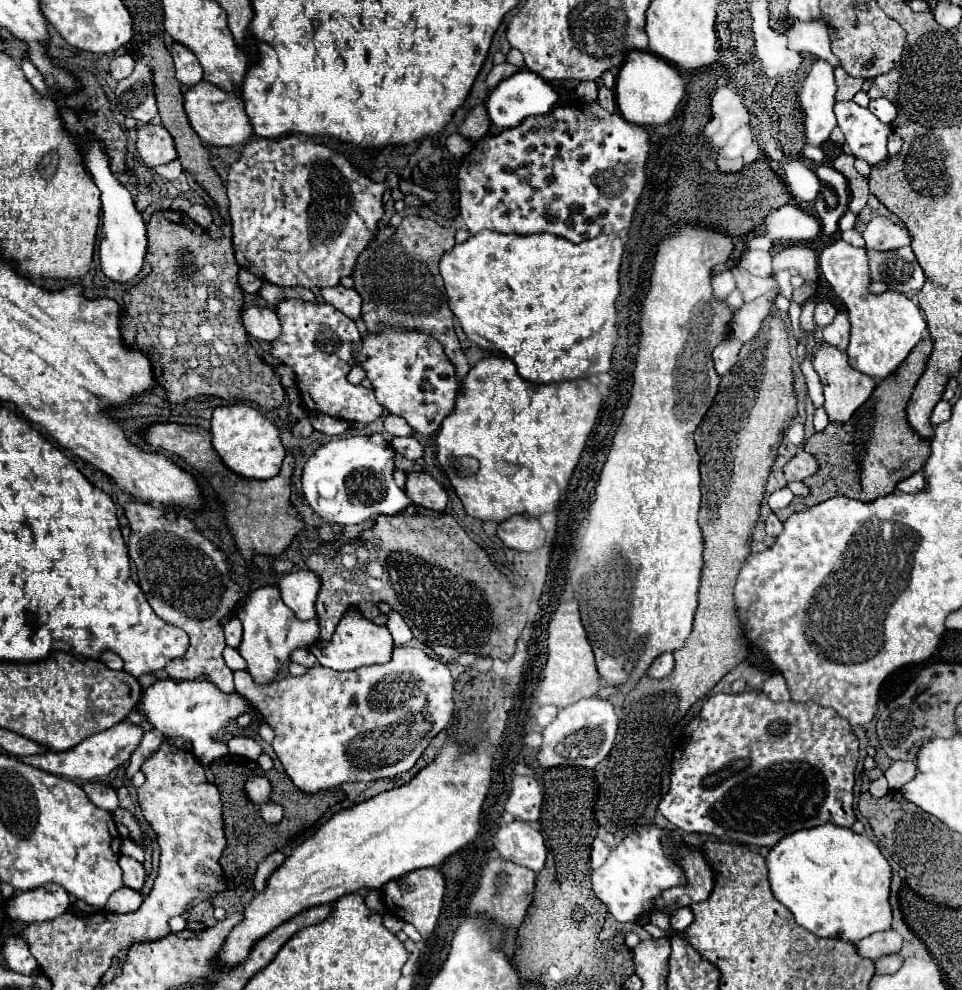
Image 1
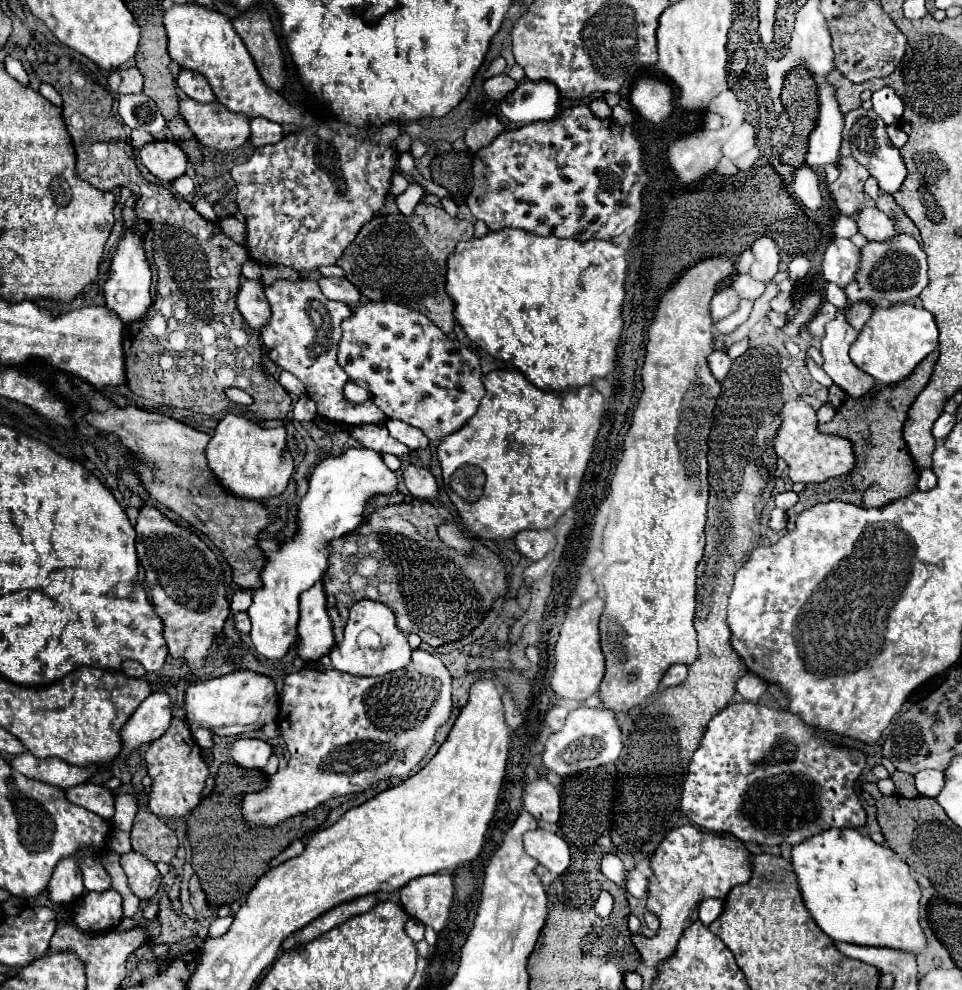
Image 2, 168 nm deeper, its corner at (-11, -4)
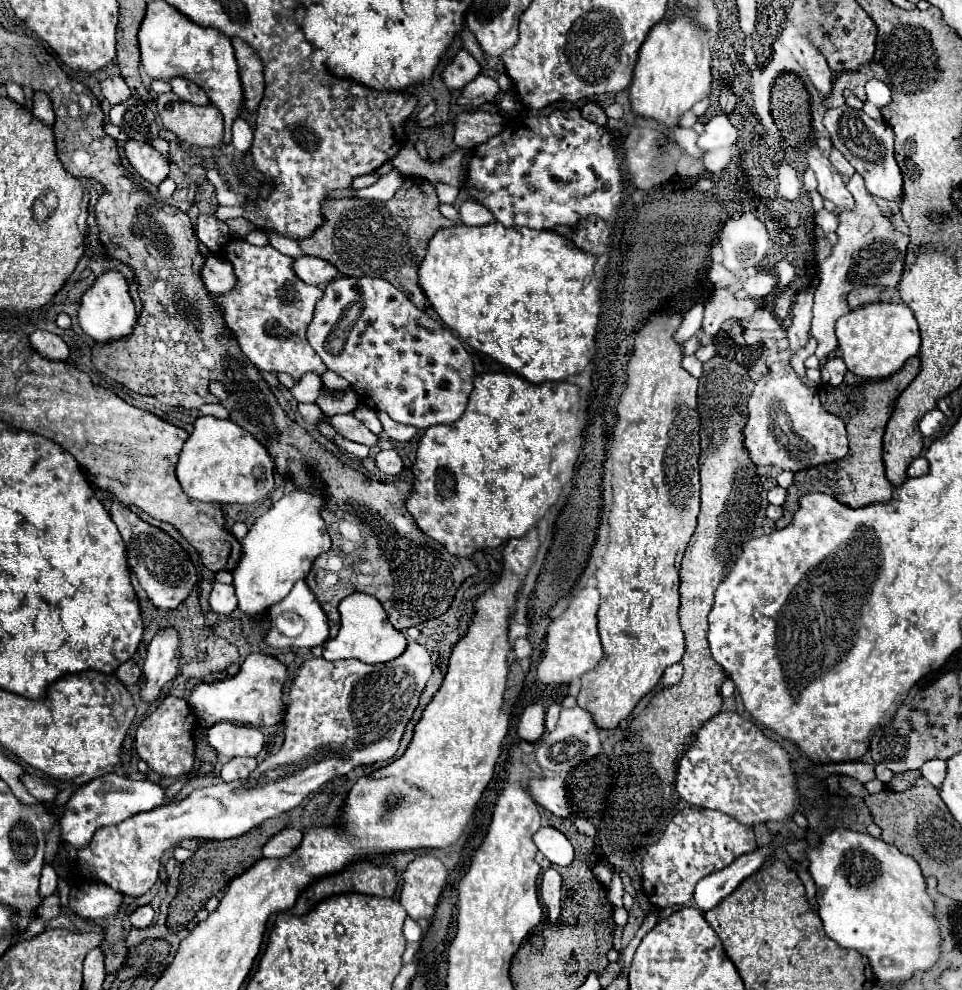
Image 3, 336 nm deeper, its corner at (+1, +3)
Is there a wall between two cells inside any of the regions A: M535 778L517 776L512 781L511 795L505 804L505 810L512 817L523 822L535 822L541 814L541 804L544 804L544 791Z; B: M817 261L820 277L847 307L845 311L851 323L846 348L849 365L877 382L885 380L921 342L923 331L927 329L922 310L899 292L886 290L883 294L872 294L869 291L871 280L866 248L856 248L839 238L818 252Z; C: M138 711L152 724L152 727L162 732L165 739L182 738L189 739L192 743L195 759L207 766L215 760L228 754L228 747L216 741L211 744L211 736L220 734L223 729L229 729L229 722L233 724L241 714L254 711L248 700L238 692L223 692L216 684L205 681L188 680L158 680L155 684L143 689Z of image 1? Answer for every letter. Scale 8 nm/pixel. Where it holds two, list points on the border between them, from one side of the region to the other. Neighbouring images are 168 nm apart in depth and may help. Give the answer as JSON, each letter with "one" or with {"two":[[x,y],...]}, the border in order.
{"A":"one","B":"one","C":"one"}

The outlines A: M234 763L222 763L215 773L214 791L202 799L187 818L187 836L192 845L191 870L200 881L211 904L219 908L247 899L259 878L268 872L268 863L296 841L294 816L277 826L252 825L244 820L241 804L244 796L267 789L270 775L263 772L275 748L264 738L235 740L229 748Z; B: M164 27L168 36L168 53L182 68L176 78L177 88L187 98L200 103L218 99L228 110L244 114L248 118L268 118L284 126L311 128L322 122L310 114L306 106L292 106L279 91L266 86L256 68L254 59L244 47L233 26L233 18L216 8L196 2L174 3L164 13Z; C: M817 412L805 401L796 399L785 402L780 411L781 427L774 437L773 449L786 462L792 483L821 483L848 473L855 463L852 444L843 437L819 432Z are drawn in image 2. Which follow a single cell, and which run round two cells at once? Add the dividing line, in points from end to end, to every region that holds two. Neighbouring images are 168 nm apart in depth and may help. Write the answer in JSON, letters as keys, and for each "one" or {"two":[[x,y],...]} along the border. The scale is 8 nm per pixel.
{"A":{"two":[[234,763],[247,768],[262,769]]},"B":{"two":[[182,69],[188,68],[199,71],[205,77],[217,98]]},"C":"one"}

